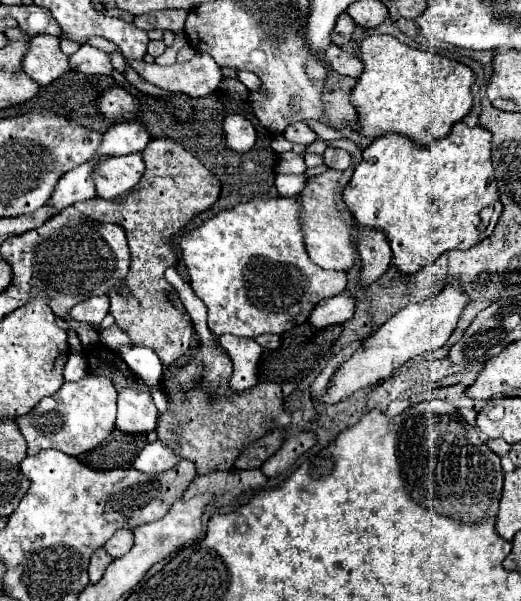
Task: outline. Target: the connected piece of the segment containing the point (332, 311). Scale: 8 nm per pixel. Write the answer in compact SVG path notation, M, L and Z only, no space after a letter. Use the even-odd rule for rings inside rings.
M342 292L338 296L332 296L328 300L322 300L310 314L308 322L314 328L322 328L322 326L332 326L332 324L344 324L352 318L354 314L354 304L356 300L348 294Z

